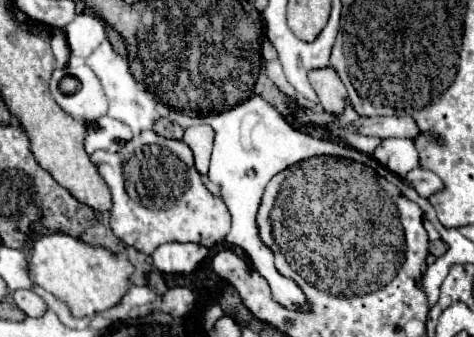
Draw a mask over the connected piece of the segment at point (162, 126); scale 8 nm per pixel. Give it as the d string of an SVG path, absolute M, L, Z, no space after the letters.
M158 119L154 123L154 131L162 137L168 137L168 139L180 139L182 137L182 127L170 119Z

